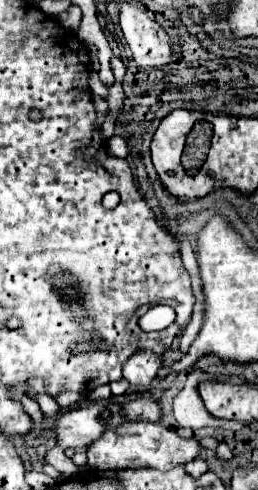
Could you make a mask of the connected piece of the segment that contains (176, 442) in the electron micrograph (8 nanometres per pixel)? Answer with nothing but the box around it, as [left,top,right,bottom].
[88,422,200,470]

